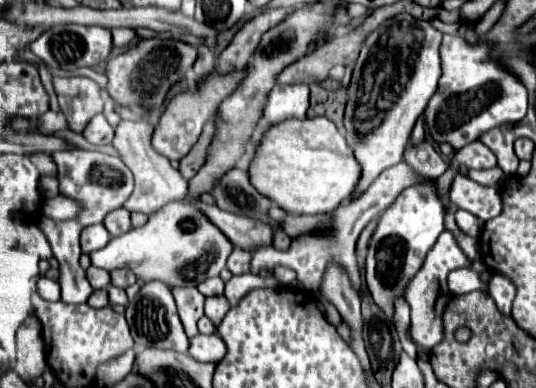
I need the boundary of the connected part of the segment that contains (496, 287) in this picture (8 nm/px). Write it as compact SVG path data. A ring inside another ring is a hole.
M495 272L491 276L491 280L489 280L489 294L495 300L495 304L497 304L497 308L499 308L499 312L503 316L511 314L511 304L515 300L515 292L517 292L517 288L515 288L515 284L507 276L503 276L499 272Z

